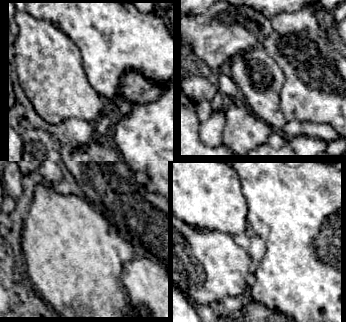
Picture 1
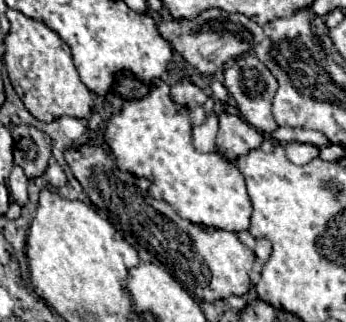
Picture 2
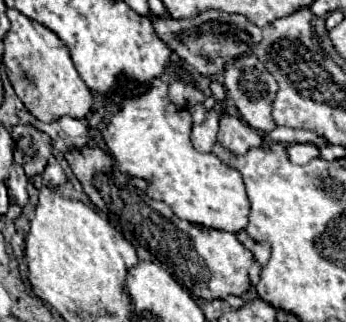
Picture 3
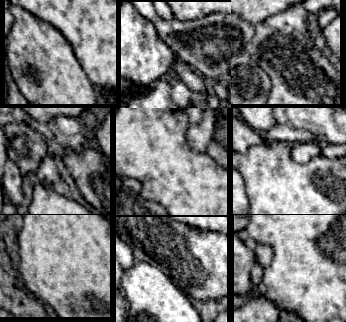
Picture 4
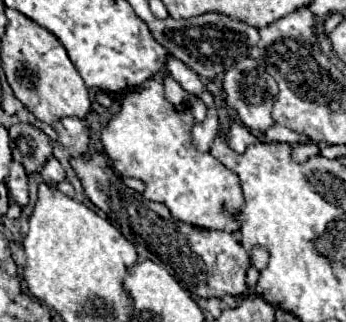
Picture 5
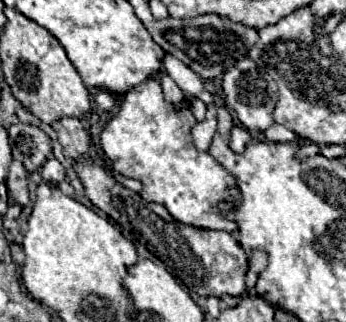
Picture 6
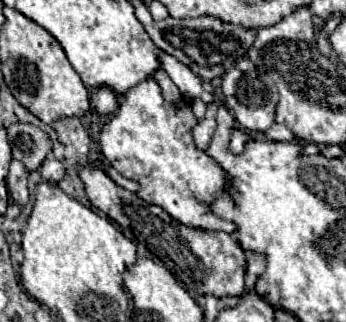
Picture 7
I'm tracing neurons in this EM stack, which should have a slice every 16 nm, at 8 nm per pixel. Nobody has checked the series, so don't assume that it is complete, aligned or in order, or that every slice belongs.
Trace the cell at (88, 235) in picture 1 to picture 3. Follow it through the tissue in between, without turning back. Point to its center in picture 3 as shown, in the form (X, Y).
(76, 261)

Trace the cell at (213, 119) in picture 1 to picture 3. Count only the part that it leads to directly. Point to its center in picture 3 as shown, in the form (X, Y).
(204, 136)

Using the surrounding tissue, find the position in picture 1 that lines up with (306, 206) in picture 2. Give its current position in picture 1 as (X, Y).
(300, 207)

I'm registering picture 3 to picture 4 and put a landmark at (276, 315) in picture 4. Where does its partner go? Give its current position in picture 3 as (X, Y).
(273, 316)

